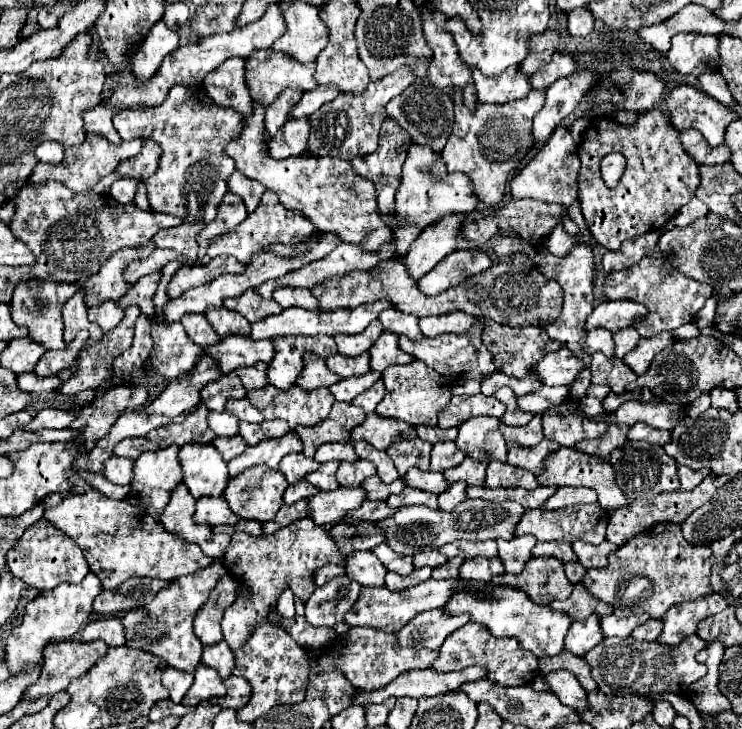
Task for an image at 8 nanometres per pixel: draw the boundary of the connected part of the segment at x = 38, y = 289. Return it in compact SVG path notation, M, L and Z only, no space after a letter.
M22 281L14 289L14 297L10 301L12 321L16 325L28 327L30 337L46 349L64 349L66 343L62 339L62 305L80 289L78 283L50 283L50 281Z

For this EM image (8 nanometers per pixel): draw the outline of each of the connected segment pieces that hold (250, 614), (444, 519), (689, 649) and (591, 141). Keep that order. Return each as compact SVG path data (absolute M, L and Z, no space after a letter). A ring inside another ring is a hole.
M310 519L294 521L288 527L282 527L278 533L272 533L272 535L254 537L242 531L234 533L230 547L224 555L224 565L236 581L248 585L250 595L238 597L224 613L222 635L228 647L232 651L240 649L246 643L248 635L252 633L254 625L260 621L268 621L268 613L276 609L278 597L284 589L292 589L294 596L305 603L312 595L312 591L316 589L312 581L314 571L328 563L344 565L344 559L338 553L326 529L320 525L314 525L314 521Z
M468 499L460 503L454 511L430 509L430 507L400 507L392 517L378 521L378 525L386 533L386 543L402 555L414 555L420 551L432 551L442 547L444 543L452 543L458 539L466 541L488 541L488 539L512 539L518 521L526 509L516 501L484 501L484 499Z
M698 635L686 637L680 645L658 645L642 643L632 637L608 637L590 649L584 659L592 669L592 677L598 683L600 691L612 695L628 695L628 693L676 693L684 695L686 689L706 675L706 667L696 661L696 653L702 651L708 643Z
M660 109L640 115L632 127L624 127L608 115L590 119L578 147L578 157L582 161L578 177L582 215L592 237L610 251L618 251L626 239L644 235L648 231L660 231L678 215L680 207L694 197L694 191L700 185L696 161L690 159L682 149L680 133L674 131ZM614 151L622 153L628 163L620 183L610 189L600 175L600 159Z

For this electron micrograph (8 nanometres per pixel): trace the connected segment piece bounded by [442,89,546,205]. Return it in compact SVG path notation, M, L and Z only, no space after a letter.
M530 91L524 99L508 101L506 105L486 105L480 103L474 109L462 105L462 97L452 97L454 101L454 129L442 149L442 159L448 173L462 171L474 183L474 193L486 205L498 205L504 197L508 177L520 167L526 155L534 147L534 137L530 137L530 125L534 115L542 109L546 93Z

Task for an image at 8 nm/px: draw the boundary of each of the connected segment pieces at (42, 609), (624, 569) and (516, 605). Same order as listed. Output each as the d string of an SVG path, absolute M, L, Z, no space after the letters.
M90 571L82 583L58 585L50 591L42 591L34 601L30 601L26 605L22 625L12 629L6 643L6 663L10 673L12 675L20 673L24 663L40 663L46 643L70 639L92 615L92 603L94 603L94 597L98 597L98 593L102 593L102 583L96 577L96 573Z
M658 523L652 529L642 531L638 537L626 541L626 545L618 547L608 557L606 567L590 569L582 583L594 597L612 605L616 615L626 613L626 607L630 607L632 613L650 613L654 619L660 619L672 605L694 601L696 597L706 597L712 593L712 561L712 549L684 541L678 523Z
M486 583L488 589L494 591L494 595L498 595L498 599L478 599L474 593L454 593L452 599L444 605L446 613L452 615L460 615L460 613L468 613L470 621L486 625L490 629L490 633L494 633L496 637L514 637L518 639L518 643L522 645L522 649L534 653L536 657L544 657L544 655L558 655L560 651L564 651L564 637L568 633L568 627L572 625L570 617L566 617L566 613L560 611L552 611L550 607L544 605L536 605L534 601L530 601L530 597L526 597L526 593L512 589L512 587L496 587Z

